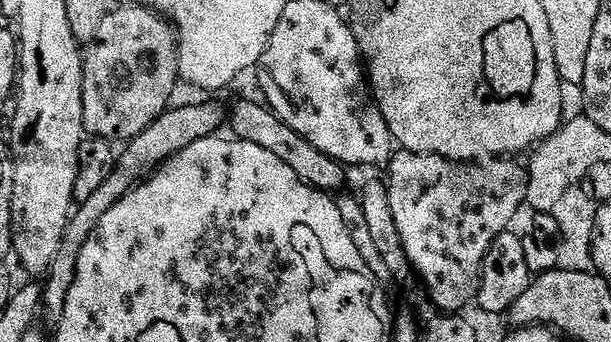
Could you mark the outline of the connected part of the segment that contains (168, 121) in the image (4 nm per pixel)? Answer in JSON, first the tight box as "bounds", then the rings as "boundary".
{"bounds":[43,100,228,324],"boundary":[[[214,100],[210,102],[198,102],[196,104],[186,104],[184,106],[178,106],[175,108],[171,107],[165,110],[164,114],[158,118],[150,126],[146,128],[146,131],[139,134],[138,137],[131,139],[125,146],[126,150],[122,150],[121,154],[117,157],[116,166],[114,172],[110,174],[109,179],[102,184],[102,187],[98,188],[97,191],[93,193],[90,198],[82,202],[73,213],[72,217],[69,219],[69,225],[63,236],[63,244],[59,249],[58,256],[55,261],[52,262],[52,267],[49,270],[47,275],[44,287],[43,287],[43,311],[44,316],[52,321],[52,324],[59,323],[61,316],[65,312],[65,304],[68,299],[70,288],[73,287],[74,280],[77,276],[78,268],[78,257],[82,254],[82,248],[85,247],[86,242],[90,238],[93,230],[96,230],[100,219],[106,216],[107,212],[110,212],[110,209],[114,208],[114,204],[122,198],[122,196],[129,194],[138,186],[141,182],[150,178],[152,174],[156,172],[161,166],[165,164],[169,159],[171,159],[178,152],[183,150],[186,147],[189,147],[190,144],[194,143],[197,140],[202,140],[206,138],[213,137],[217,135],[221,130],[219,130],[223,124],[228,120],[228,108]]]}

